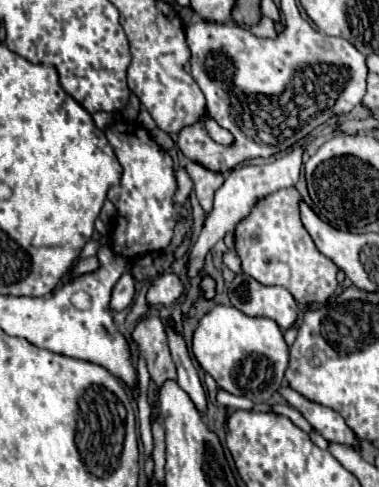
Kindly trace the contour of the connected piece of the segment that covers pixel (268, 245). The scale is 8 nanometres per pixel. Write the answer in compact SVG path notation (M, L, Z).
M294 187L258 199L248 217L236 225L236 253L242 261L244 273L254 277L258 283L282 285L302 305L326 303L326 299L336 291L338 267L316 249L300 221L298 201L300 193Z

